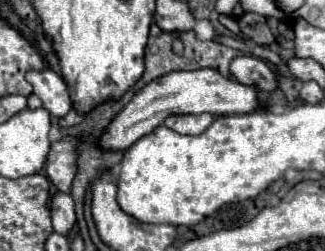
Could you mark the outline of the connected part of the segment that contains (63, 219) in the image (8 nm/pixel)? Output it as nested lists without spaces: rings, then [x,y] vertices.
[[[57,191],[51,197],[51,219],[53,219],[53,229],[63,235],[67,235],[69,229],[75,225],[75,209],[69,193]]]

